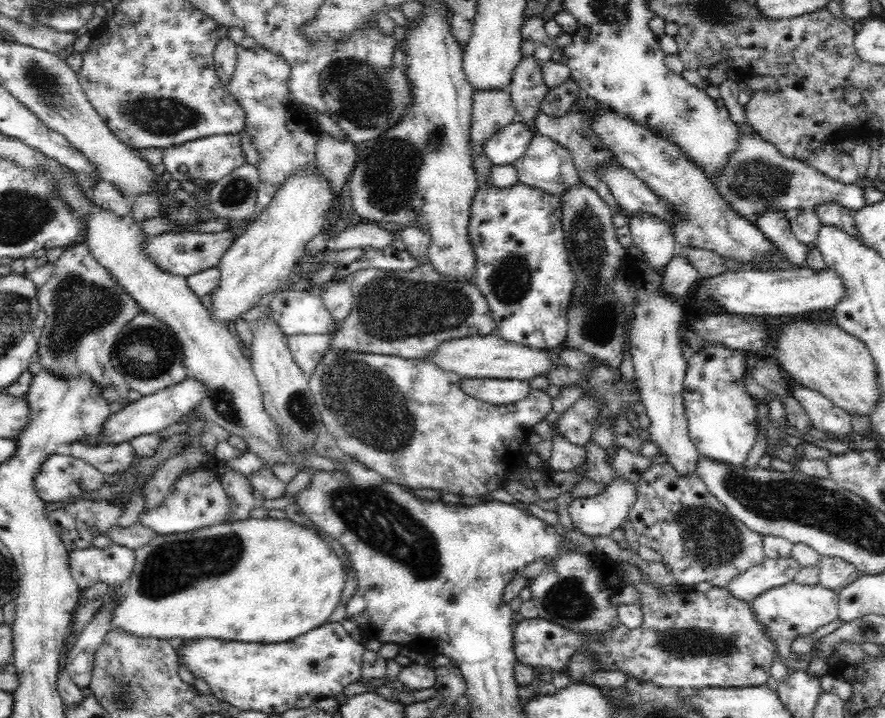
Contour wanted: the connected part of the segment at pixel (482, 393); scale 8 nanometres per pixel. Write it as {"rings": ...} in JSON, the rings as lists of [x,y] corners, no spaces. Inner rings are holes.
{"rings":[[[462,378],[459,387],[468,396],[496,406],[518,403],[527,398],[532,389],[525,380],[493,378]]]}

